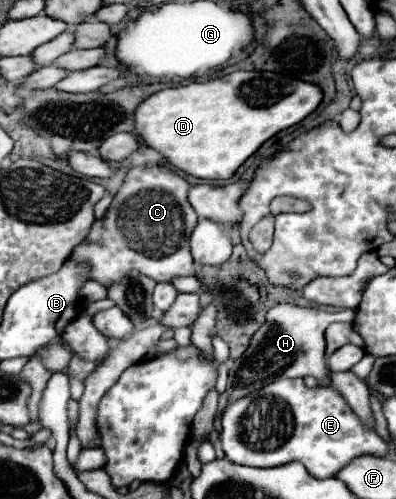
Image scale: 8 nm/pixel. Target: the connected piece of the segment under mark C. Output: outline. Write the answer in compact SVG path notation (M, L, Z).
M165 165L131 167L125 183L113 197L105 219L97 219L69 259L89 265L89 279L111 287L131 271L143 273L155 283L171 283L175 277L193 277L195 265L189 253L189 237L199 221L187 203L189 183Z

